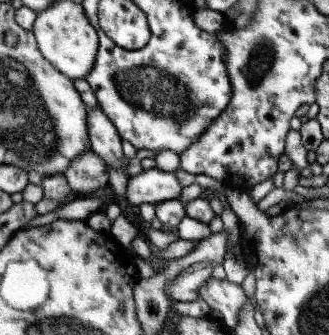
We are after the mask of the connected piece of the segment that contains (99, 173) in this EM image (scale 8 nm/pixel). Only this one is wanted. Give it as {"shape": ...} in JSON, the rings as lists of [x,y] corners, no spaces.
{"shape":[[[82,152],[63,170],[73,196],[89,197],[97,188],[105,186],[108,178],[105,162],[94,152]]]}

